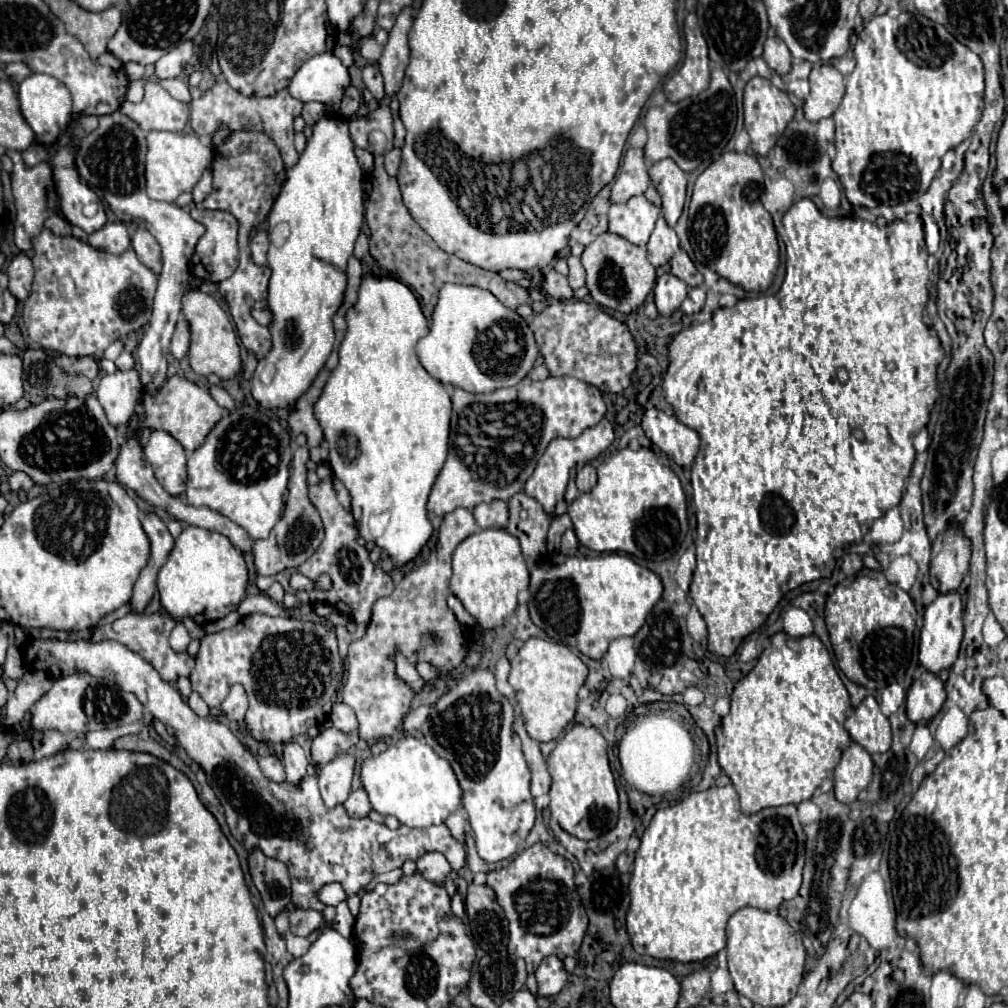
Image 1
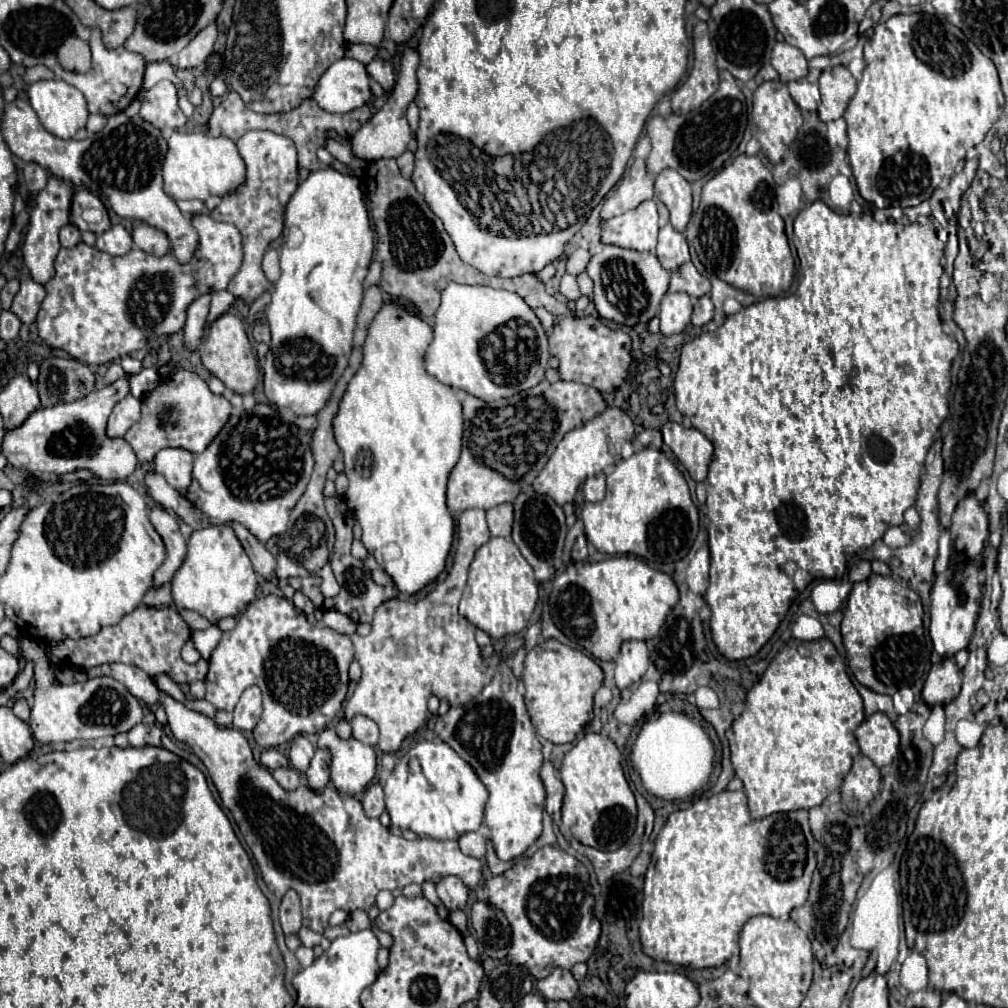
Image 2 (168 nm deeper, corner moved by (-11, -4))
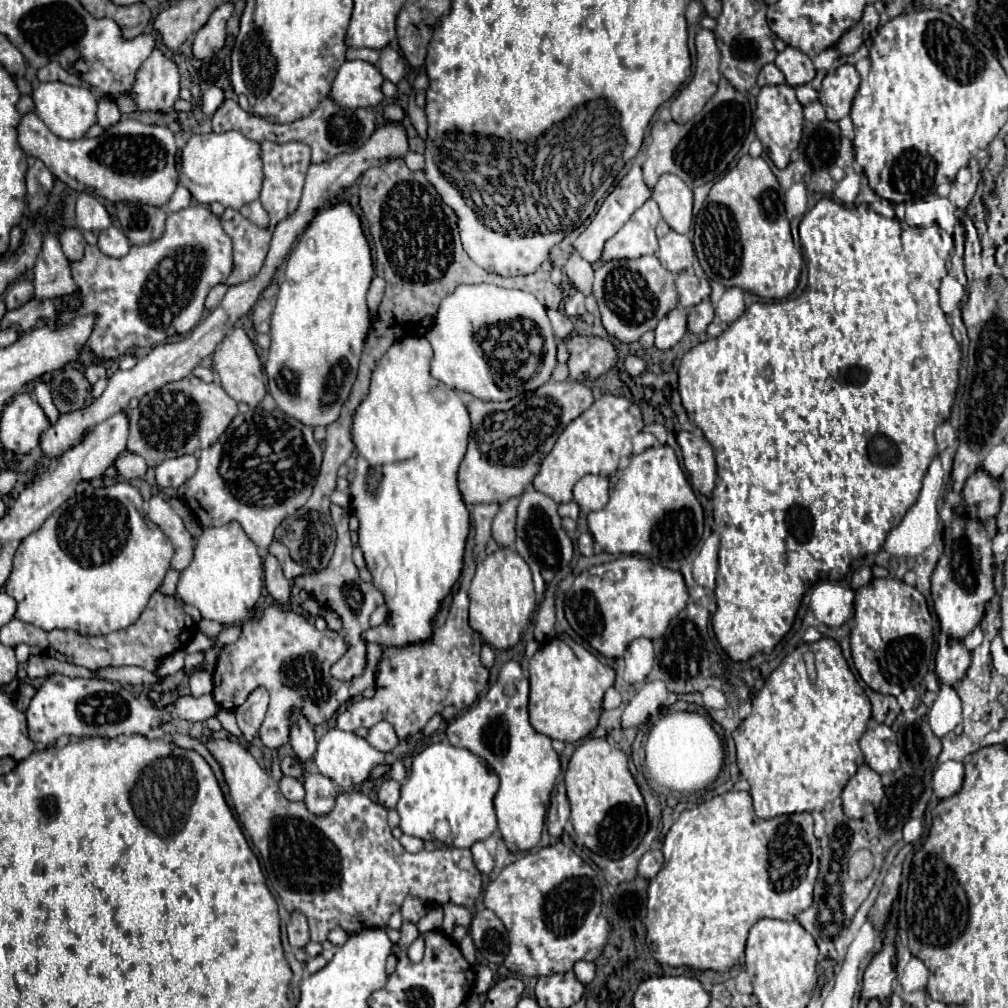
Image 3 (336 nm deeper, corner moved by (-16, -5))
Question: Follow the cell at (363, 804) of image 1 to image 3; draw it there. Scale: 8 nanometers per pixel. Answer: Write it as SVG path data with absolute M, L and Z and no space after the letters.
M386 779L378 789L378 803L386 809L392 809L392 807L396 807L398 797L400 797L400 783Z

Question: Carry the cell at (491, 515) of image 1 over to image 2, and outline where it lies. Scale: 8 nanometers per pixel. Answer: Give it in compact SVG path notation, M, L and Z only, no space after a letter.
M499 504L491 510L487 510L487 524L489 524L491 536L509 538L511 536L511 524L513 524L513 506L511 504Z

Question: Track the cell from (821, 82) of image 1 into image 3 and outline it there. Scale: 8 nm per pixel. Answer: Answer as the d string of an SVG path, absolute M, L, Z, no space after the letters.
M848 63L836 67L824 77L820 99L826 107L828 121L840 121L850 115L850 107L858 91L858 85L860 85L860 75L854 69L854 65Z

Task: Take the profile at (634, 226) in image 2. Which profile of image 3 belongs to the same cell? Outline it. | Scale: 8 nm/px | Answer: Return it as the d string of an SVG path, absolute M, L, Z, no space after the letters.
M648 199L630 217L630 221L614 237L606 241L600 263L606 263L608 259L634 259L634 257L656 253L658 239L654 231L660 219L662 215L658 203L654 199Z

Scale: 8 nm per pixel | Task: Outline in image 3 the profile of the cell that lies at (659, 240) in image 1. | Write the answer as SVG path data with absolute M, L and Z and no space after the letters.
M670 231L668 235L664 235L660 239L658 259L672 273L680 273L680 271L688 269L692 265L692 259L694 259L692 241L686 235Z

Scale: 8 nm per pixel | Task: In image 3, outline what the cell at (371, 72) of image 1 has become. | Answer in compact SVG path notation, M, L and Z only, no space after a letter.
M384 47L380 51L380 61L378 61L378 69L382 73L384 79L398 83L404 77L404 61L400 57L398 51L394 51L392 47Z

